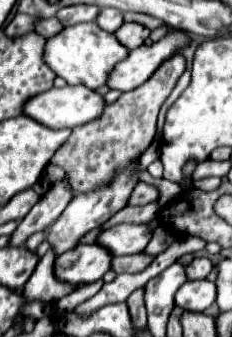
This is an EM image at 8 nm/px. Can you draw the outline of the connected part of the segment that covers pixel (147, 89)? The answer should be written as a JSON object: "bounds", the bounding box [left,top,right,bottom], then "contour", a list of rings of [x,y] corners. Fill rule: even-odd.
{"bounds":[51,53,185,193],"contour":[[[175,53],[175,57],[163,61],[155,75],[139,85],[139,89],[127,91],[115,103],[109,103],[107,111],[103,111],[103,117],[97,117],[97,121],[89,121],[87,125],[79,125],[73,129],[71,137],[57,149],[55,157],[51,159],[51,163],[67,171],[73,191],[87,193],[99,185],[105,185],[115,177],[119,169],[123,169],[129,161],[139,157],[151,145],[155,137],[159,109],[173,91],[183,71],[185,57],[181,53]]]}

